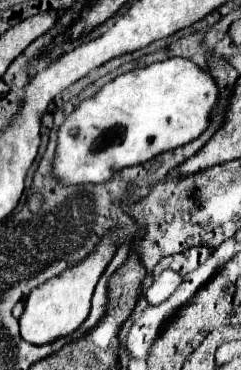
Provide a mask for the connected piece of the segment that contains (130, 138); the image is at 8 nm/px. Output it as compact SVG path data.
M172 57L118 75L114 81L104 85L94 97L82 101L62 123L58 131L54 175L68 185L102 183L108 181L118 169L124 169L128 165L140 165L164 151L182 147L208 129L212 111L218 103L218 95L220 89L212 75L184 57Z

